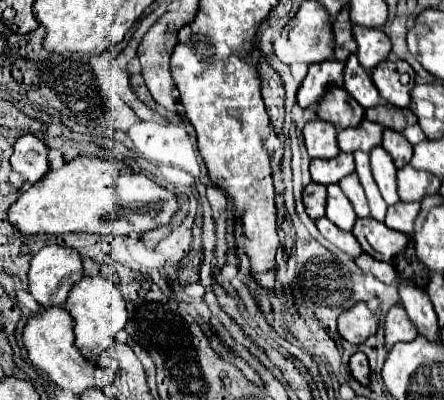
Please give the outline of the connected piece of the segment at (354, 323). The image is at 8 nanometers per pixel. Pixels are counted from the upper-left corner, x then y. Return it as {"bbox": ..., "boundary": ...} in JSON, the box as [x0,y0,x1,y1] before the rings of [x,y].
{"bbox":[338,303,378,345],"boundary":[[[356,303],[346,313],[338,317],[338,333],[342,339],[358,345],[364,343],[370,335],[374,335],[378,329],[376,313],[370,311],[364,303]]]}

